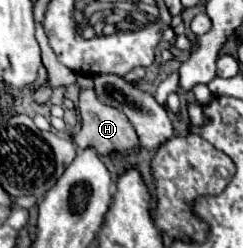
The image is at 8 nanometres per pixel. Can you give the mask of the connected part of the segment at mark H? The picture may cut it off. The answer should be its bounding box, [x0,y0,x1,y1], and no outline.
[75,73,139,155]

